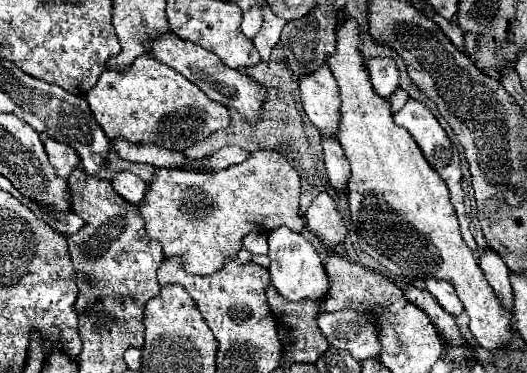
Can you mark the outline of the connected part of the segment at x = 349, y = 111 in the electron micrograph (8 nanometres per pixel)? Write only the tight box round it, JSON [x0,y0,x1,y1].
[327,16,511,350]

